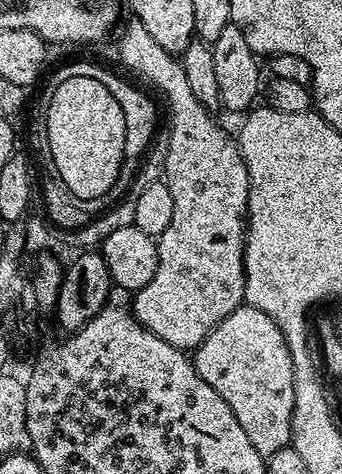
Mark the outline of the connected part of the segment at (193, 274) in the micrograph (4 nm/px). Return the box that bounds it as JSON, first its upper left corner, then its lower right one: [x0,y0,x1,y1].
[118,17,250,353]

